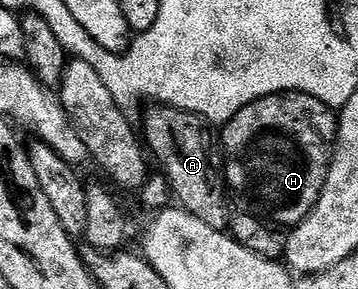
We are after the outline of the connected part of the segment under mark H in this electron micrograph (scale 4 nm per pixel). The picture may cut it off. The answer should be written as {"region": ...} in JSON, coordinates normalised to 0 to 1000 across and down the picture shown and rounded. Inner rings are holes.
{"region":[[[804,318],[754,325],[662,388],[620,439],[617,529],[628,564],[628,630],[648,675],[670,671],[704,730],[779,789],[821,789],[869,740],[908,623],[919,609],[925,536],[936,498],[941,394],[925,370],[860,325]]]}

